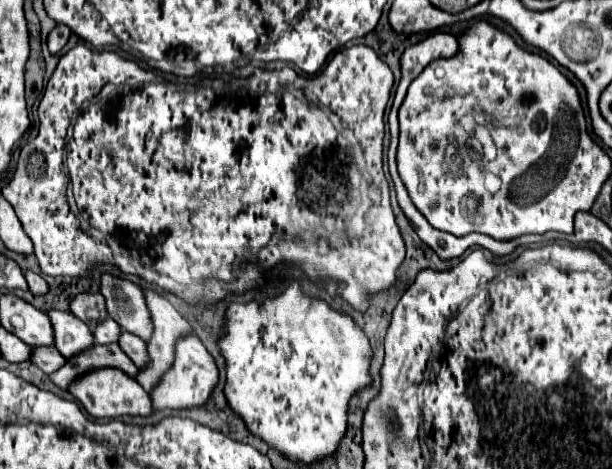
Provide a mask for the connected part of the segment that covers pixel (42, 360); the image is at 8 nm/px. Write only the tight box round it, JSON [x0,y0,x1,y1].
[32,348,68,374]

